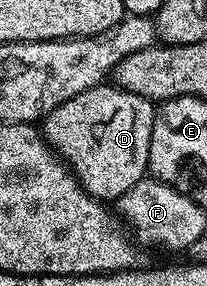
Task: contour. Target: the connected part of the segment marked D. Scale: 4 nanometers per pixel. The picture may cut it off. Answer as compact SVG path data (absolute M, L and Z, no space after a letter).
M106 82L91 90L83 90L83 94L75 94L75 98L55 106L55 110L43 117L43 135L49 141L49 147L68 164L87 195L102 202L117 202L123 194L127 194L127 190L131 190L131 186L135 186L135 182L146 179L149 172L154 115L154 101Z

